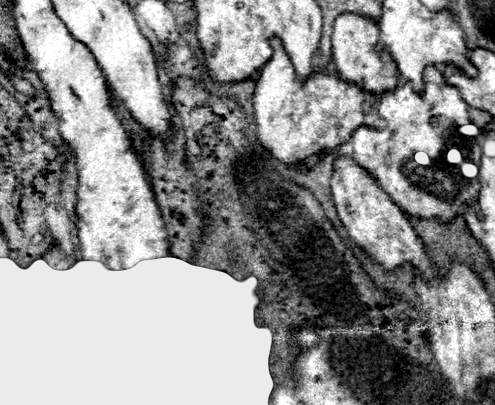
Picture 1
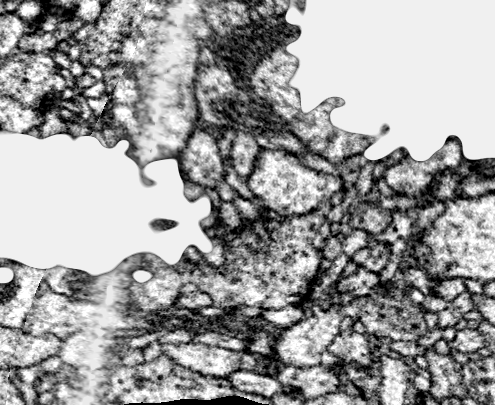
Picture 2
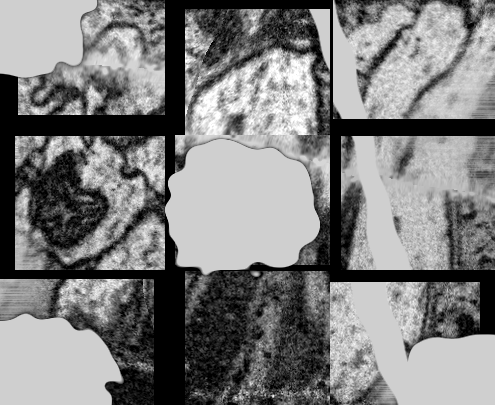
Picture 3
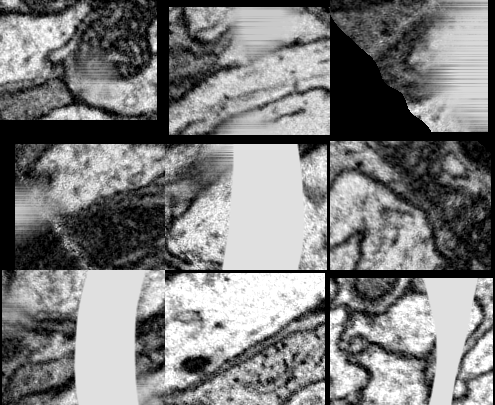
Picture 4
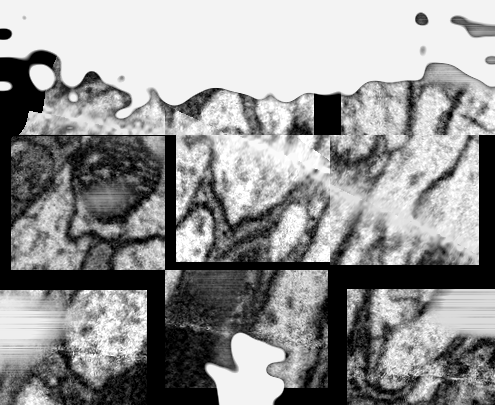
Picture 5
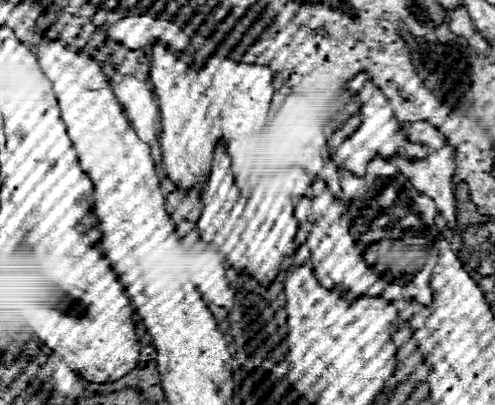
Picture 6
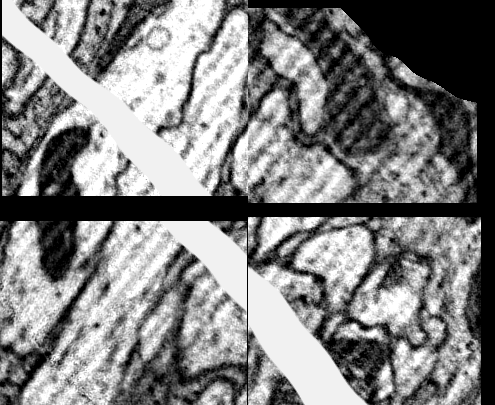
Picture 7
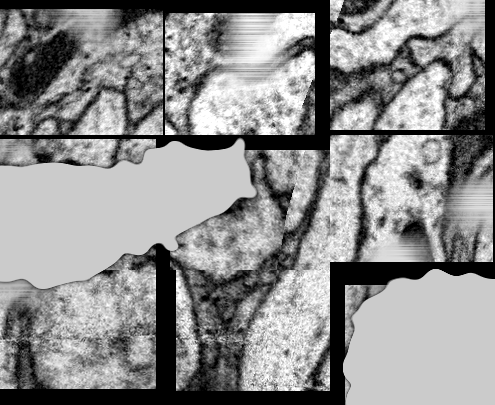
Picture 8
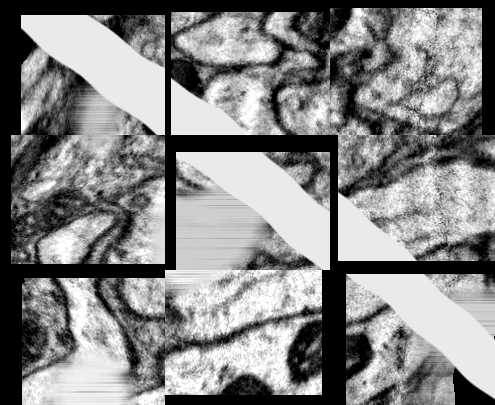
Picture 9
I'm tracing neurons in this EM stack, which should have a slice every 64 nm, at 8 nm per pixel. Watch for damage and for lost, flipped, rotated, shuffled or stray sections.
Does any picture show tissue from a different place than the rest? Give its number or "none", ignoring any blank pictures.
2

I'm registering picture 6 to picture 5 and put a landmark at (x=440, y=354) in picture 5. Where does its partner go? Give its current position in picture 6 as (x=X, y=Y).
(x=50, y=347)

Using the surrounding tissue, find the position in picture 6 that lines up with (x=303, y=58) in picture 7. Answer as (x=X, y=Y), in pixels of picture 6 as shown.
(x=142, y=22)

